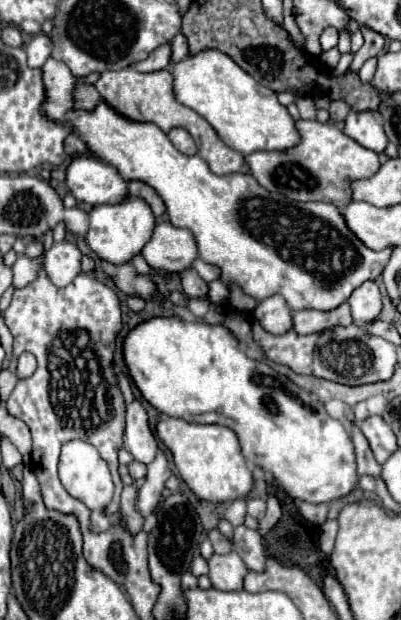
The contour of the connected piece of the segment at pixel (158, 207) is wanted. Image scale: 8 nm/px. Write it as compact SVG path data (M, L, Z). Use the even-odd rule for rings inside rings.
M139 180L129 182L129 196L139 196L139 198L143 198L143 200L151 206L151 210L153 210L155 216L161 216L161 214L165 212L165 204L163 204L163 200L159 198L159 194L157 194L151 186L147 186L145 182L139 182Z

